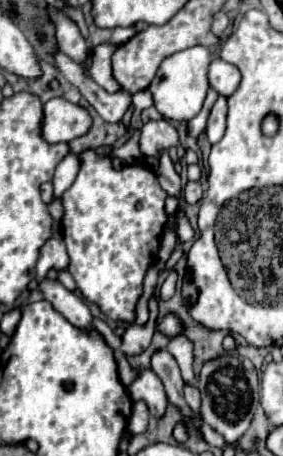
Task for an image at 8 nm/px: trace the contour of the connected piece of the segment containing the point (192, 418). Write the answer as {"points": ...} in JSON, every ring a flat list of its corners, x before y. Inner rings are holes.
{"points":[[161,350,161,352,155,352,153,358,151,358,151,368,153,372,161,378,163,386,165,386,165,392,167,392,167,398,169,402,179,408,179,412,183,414,183,418,187,420,189,428,195,428,197,434,203,438,201,434,201,426,203,426,203,418,199,414,195,414,187,402,183,400,183,378,181,378,181,372,179,372,179,366,177,366,177,360]]}

